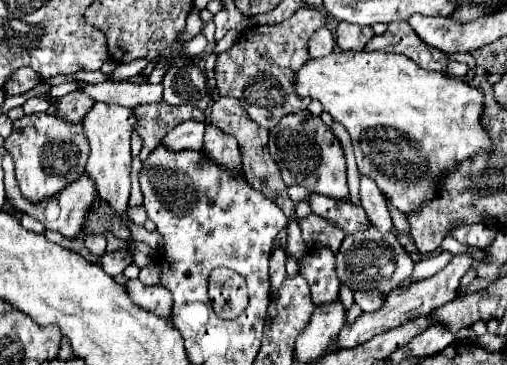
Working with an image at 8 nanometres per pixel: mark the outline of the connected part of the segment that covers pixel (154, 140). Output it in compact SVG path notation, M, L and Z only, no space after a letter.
M153 102L153 104L139 104L131 108L135 112L135 132L143 140L143 148L139 152L139 158L145 162L147 156L161 144L163 136L175 128L181 122L197 120L205 122L205 114L193 106L171 106L167 102Z

